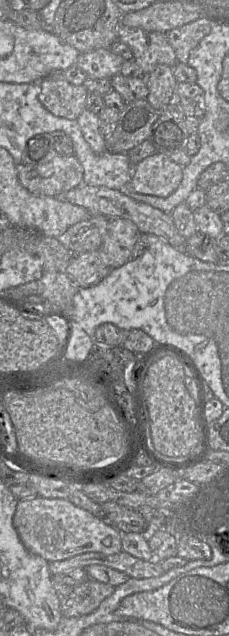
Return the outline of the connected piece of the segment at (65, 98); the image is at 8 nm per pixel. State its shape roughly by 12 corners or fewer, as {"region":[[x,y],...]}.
{"region":[[63,72],[40,81],[39,101],[53,115],[77,120],[88,91]]}

